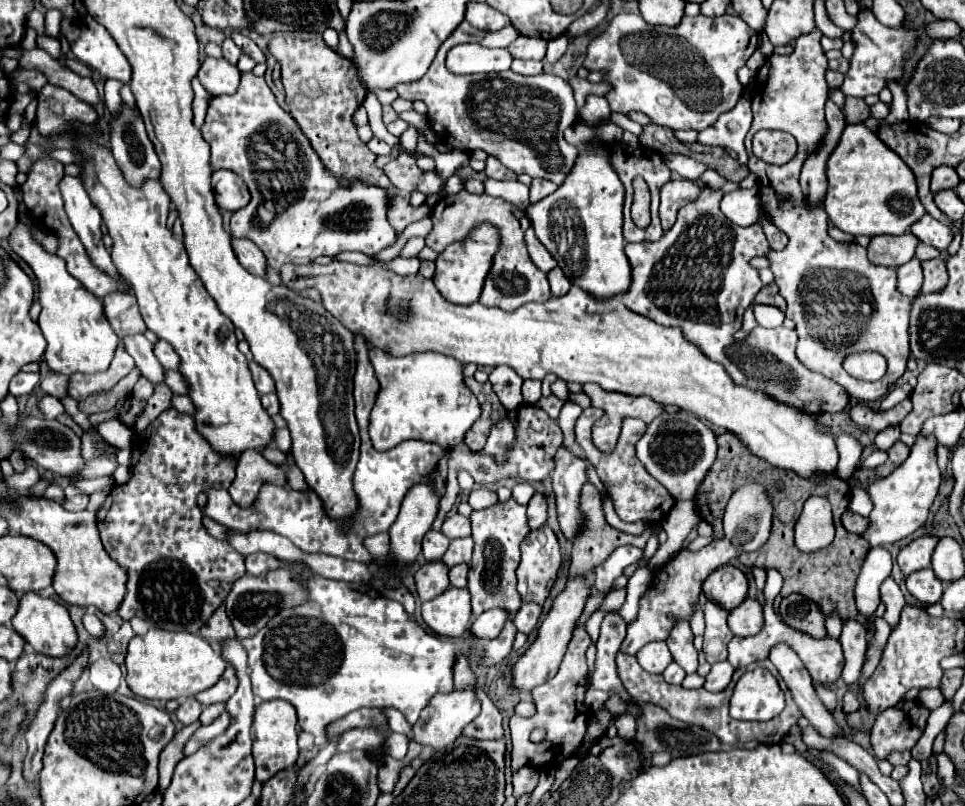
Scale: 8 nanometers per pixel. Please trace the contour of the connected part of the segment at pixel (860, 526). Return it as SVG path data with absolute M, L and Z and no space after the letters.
M847 510L847 512L843 514L841 522L843 522L845 530L849 530L849 532L853 532L853 534L863 534L863 532L867 530L867 526L869 526L869 520L867 520L867 518L863 518L863 516L859 516L859 514L851 512L851 510Z

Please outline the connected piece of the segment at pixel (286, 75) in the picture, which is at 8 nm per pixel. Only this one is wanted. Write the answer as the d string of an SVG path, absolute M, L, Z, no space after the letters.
M275 36L269 42L269 52L281 64L281 80L285 86L289 112L299 124L301 132L309 138L317 156L323 160L323 166L327 166L339 178L341 184L361 180L371 186L387 190L389 194L387 220L395 228L395 232L403 232L411 222L429 216L431 208L427 204L419 206L419 210L413 208L409 200L391 186L385 174L373 166L377 156L357 136L357 128L351 116L363 104L367 92L361 80L357 78L355 64L349 58L341 56L339 52L331 50L321 36L311 40L301 40L295 36Z

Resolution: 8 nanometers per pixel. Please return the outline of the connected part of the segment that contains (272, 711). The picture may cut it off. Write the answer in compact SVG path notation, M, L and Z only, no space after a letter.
M269 700L261 702L255 710L253 720L253 758L257 768L257 782L267 782L277 772L289 768L297 760L297 720L295 720L295 708L283 700Z

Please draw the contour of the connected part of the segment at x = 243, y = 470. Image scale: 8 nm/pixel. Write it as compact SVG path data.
M255 450L241 452L237 460L237 478L229 488L231 498L239 506L247 508L257 498L259 488L265 482L283 484L287 480L285 480L285 474L275 464L271 464L261 456L261 452L255 452Z

